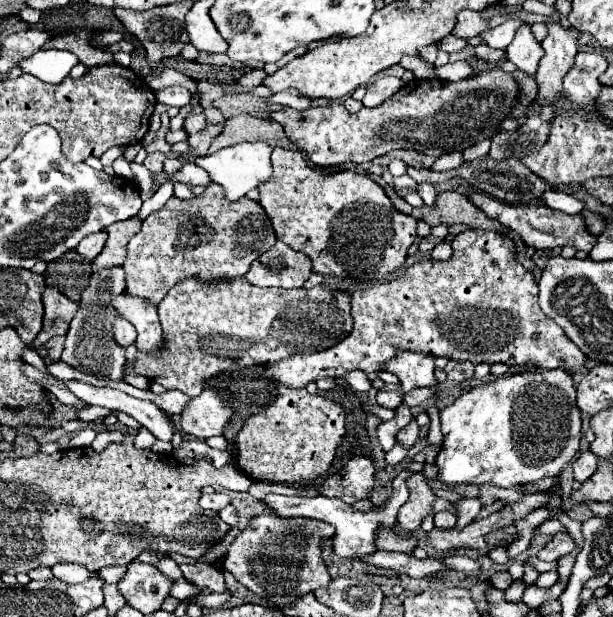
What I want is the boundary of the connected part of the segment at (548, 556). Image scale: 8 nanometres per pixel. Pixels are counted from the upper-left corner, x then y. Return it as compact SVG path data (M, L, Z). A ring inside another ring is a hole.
M558 533L558 535L552 537L552 541L550 541L550 543L548 543L537 556L542 561L553 562L556 561L558 557L570 553L572 549L574 549L574 541L572 541L572 537L570 537L570 535L564 535L564 533Z

